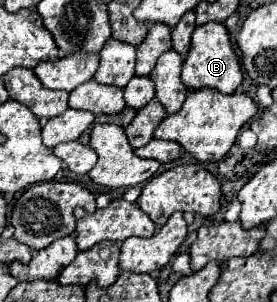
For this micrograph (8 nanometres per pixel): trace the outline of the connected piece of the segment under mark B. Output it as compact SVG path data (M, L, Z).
M205 23L193 31L191 37L191 49L185 55L183 69L181 69L181 81L189 91L197 89L217 89L225 95L235 93L235 89L243 81L243 71L239 65L239 59L233 51L233 45L229 41L229 33L223 23Z

